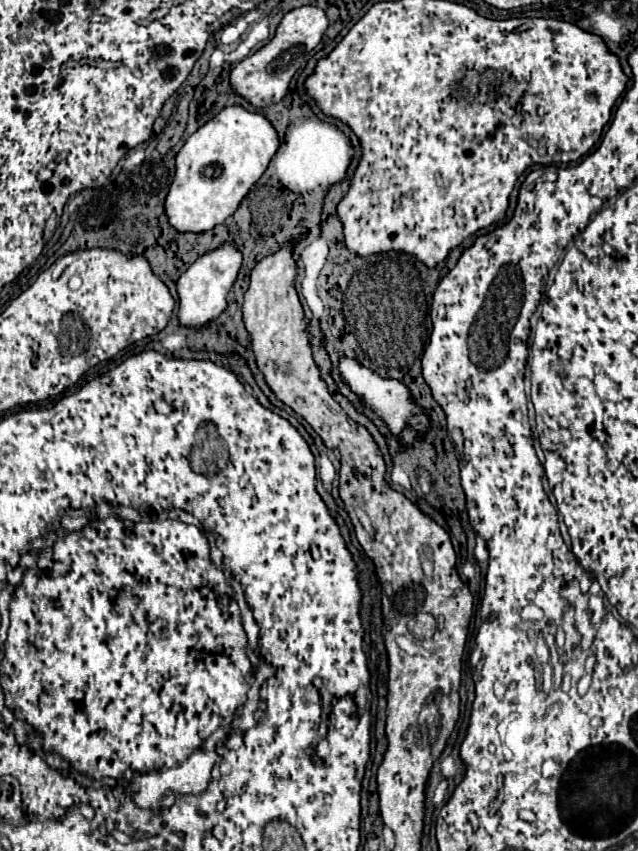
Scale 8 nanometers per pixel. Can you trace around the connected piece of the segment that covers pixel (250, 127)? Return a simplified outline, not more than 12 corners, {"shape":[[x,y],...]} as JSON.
{"shape":[[227,106],[177,152],[165,212],[223,224],[279,150],[259,112]]}

